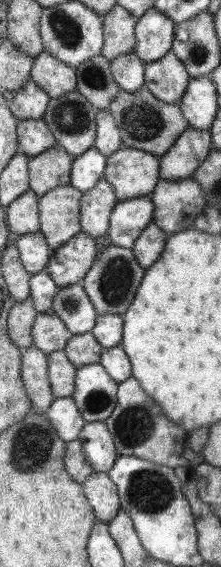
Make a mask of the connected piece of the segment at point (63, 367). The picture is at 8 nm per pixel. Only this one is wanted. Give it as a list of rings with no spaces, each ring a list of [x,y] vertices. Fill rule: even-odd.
[[[65,350],[47,354],[47,360],[50,362],[48,373],[55,398],[71,397],[75,389],[77,369],[70,363]]]

